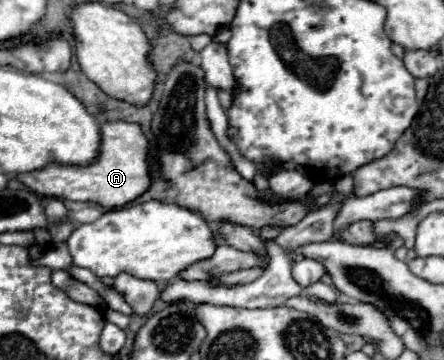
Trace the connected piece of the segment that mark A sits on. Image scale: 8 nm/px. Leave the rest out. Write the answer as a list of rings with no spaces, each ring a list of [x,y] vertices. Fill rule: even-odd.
[[[122,120],[104,122],[100,126],[100,150],[96,162],[90,162],[88,166],[64,166],[58,162],[48,162],[48,166],[18,174],[16,178],[40,196],[94,202],[104,208],[120,208],[138,198],[150,186],[146,154],[148,140],[138,124],[128,124]]]

